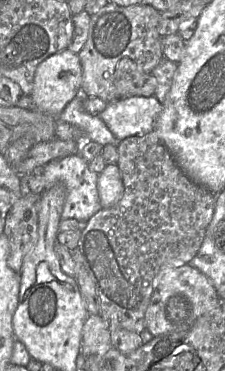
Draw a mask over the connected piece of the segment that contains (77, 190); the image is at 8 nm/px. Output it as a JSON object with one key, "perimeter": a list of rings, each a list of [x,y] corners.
{"perimeter":[[[79,154],[47,163],[42,167],[41,176],[46,181],[46,189],[56,183],[62,183],[66,188],[61,219],[87,223],[102,209],[97,188],[98,174],[90,171],[88,162]]]}

